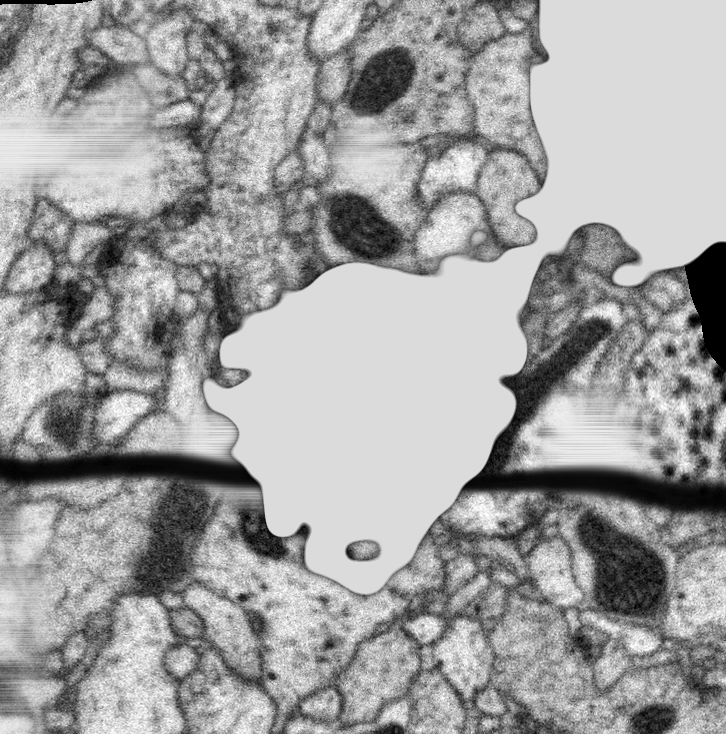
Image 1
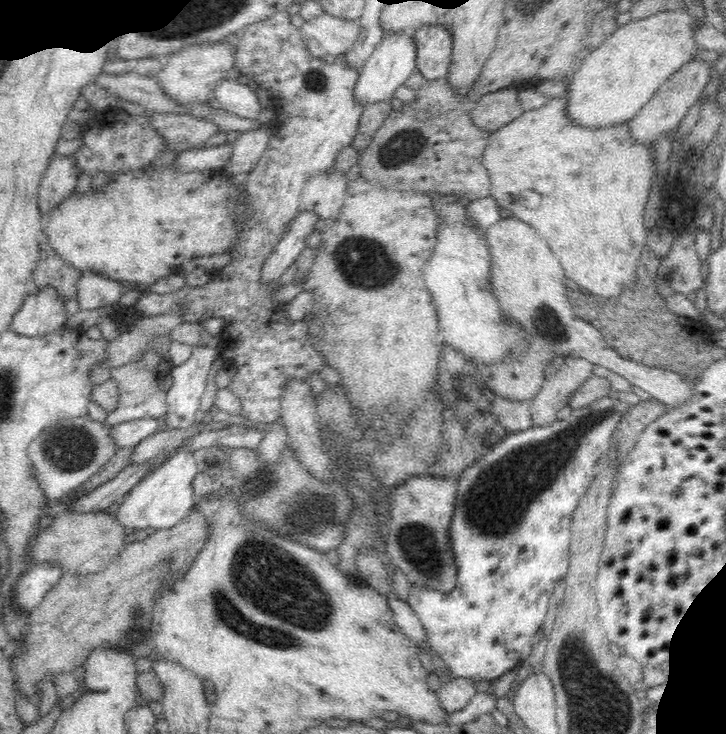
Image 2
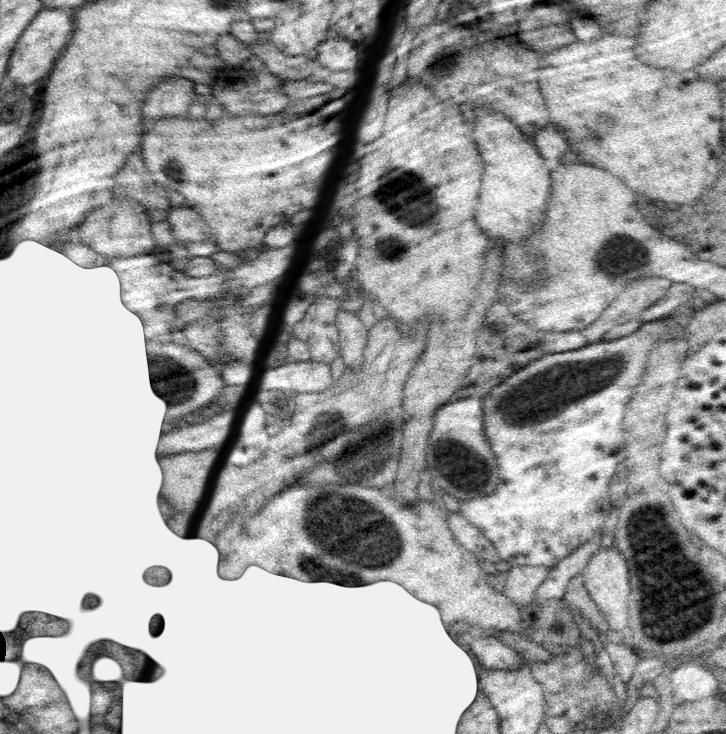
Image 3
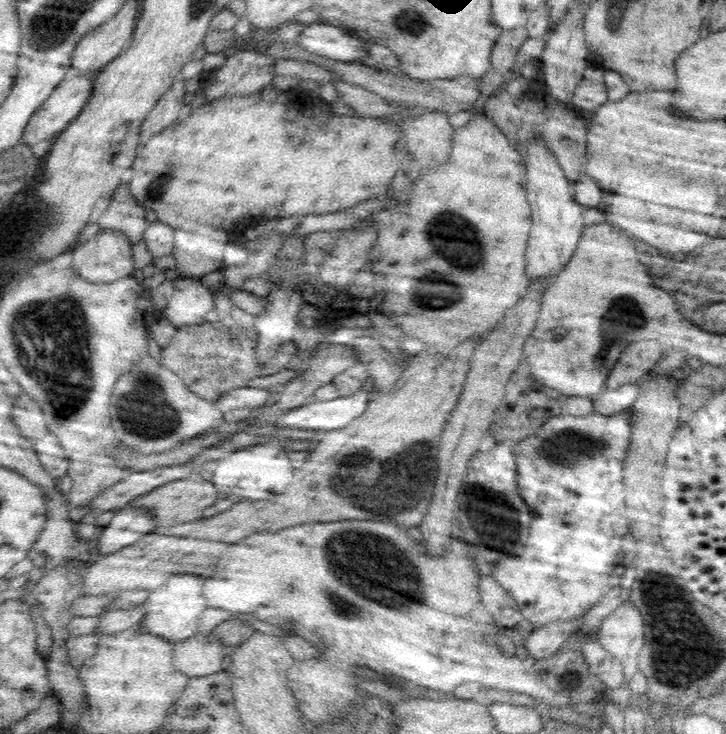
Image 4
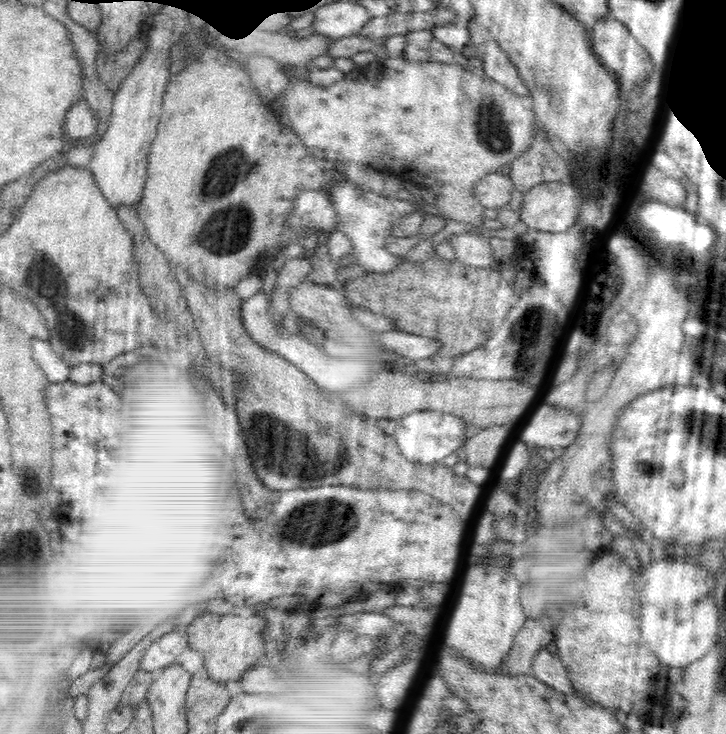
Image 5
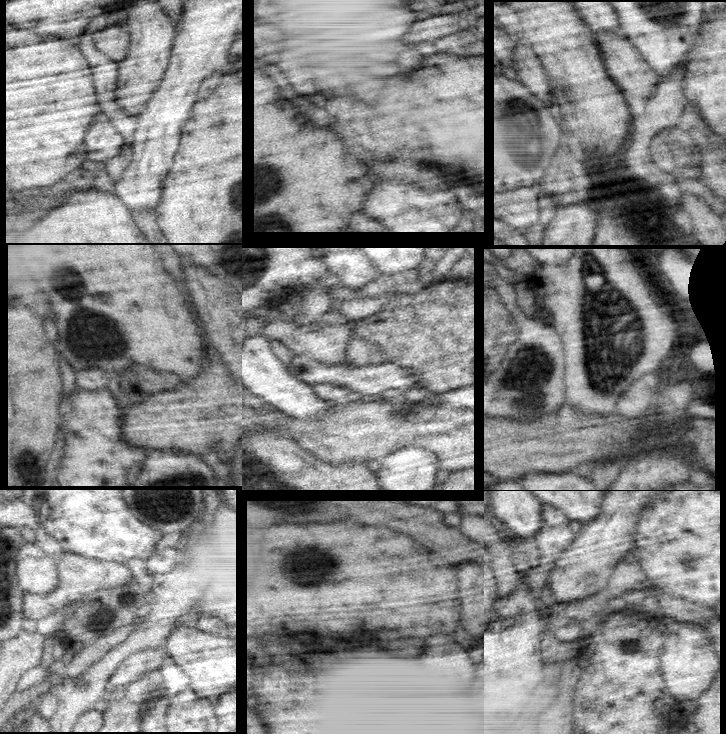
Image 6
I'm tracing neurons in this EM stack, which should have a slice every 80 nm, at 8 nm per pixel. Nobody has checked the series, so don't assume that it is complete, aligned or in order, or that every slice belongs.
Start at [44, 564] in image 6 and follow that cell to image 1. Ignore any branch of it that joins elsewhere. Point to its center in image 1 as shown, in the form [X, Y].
[549, 564]

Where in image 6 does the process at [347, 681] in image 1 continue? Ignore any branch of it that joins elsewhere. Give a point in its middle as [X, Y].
[211, 664]

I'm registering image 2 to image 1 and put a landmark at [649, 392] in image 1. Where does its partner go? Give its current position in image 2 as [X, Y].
[662, 456]

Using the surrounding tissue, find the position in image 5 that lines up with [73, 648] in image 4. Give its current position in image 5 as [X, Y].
[532, 600]

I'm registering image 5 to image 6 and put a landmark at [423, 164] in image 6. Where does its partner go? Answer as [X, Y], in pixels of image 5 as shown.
[373, 157]

